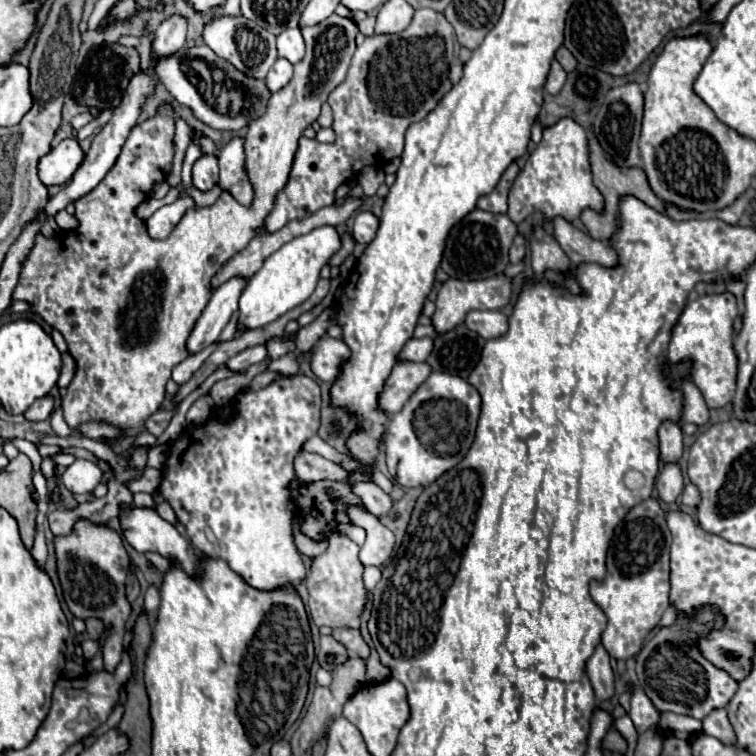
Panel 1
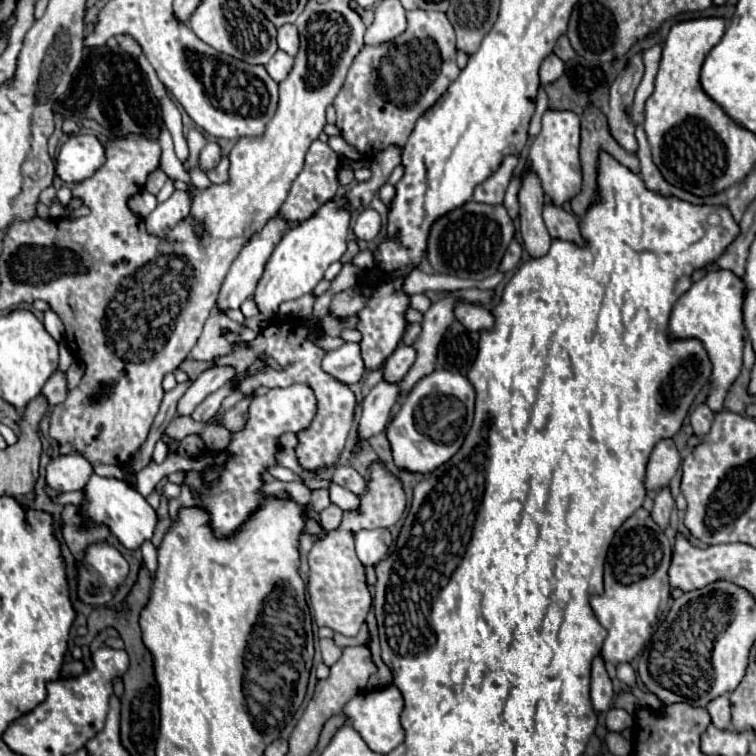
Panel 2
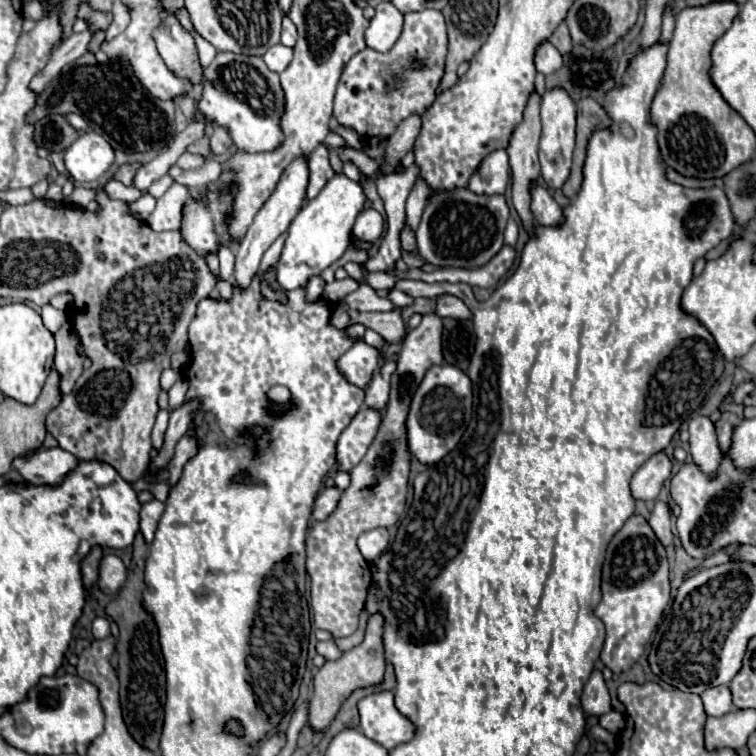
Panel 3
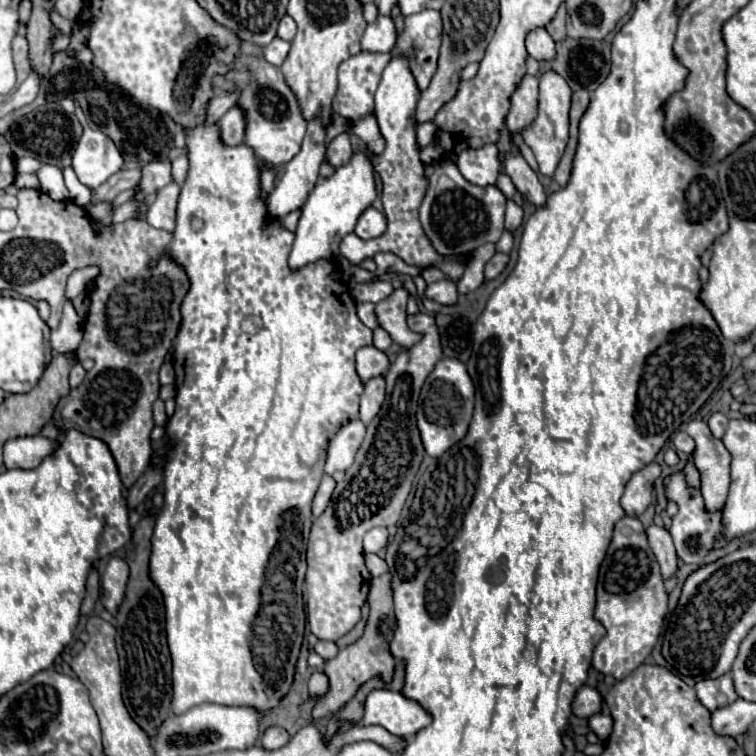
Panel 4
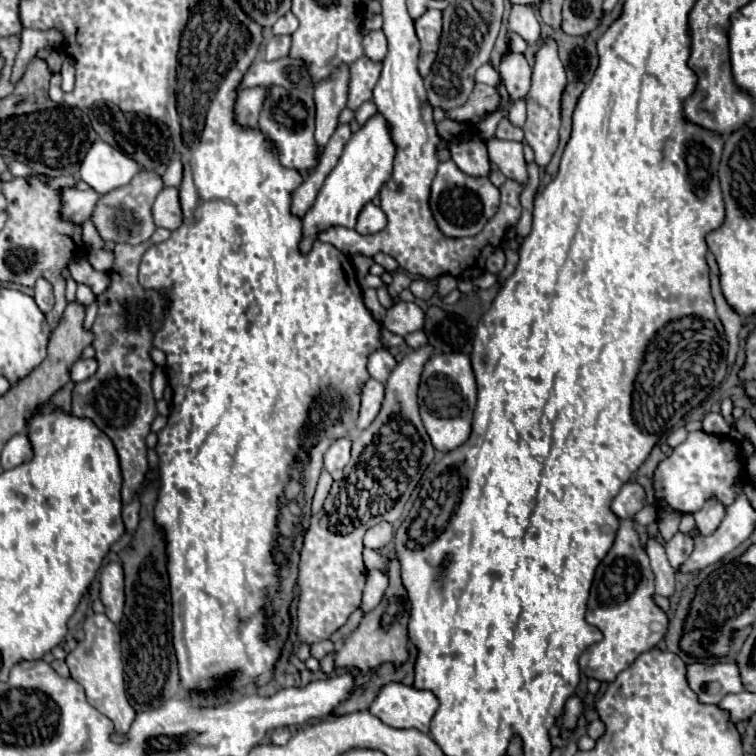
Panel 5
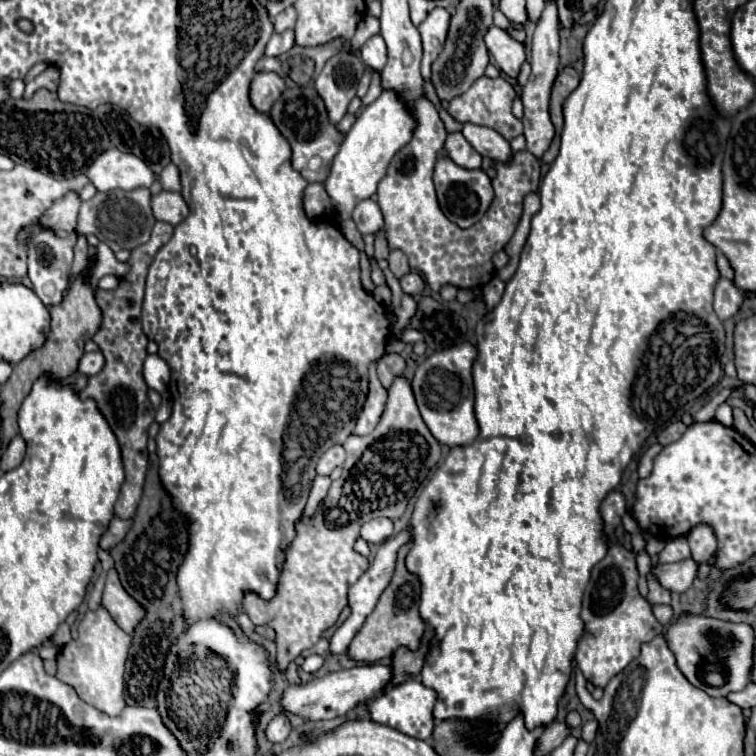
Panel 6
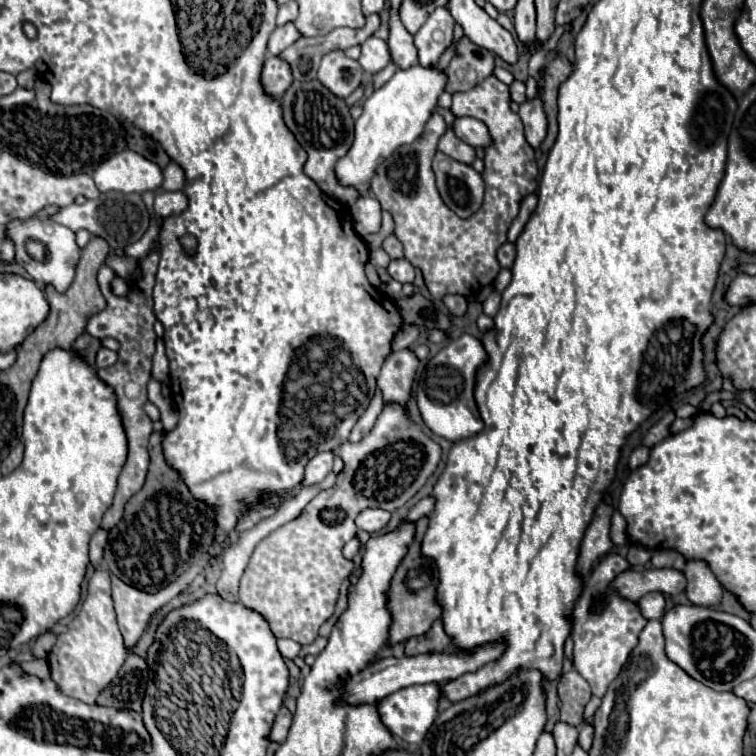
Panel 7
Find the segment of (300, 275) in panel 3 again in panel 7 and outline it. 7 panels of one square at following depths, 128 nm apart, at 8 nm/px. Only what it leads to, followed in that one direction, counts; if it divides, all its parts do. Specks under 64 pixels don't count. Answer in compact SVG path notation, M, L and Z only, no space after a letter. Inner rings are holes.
M416 66L408 70L396 70L392 80L364 102L362 116L354 124L354 142L346 156L336 162L338 182L342 186L356 188L360 194L368 194L376 168L388 156L392 156L396 148L414 142L422 134L426 120L438 104L438 96L444 92L444 84L446 76L436 68Z

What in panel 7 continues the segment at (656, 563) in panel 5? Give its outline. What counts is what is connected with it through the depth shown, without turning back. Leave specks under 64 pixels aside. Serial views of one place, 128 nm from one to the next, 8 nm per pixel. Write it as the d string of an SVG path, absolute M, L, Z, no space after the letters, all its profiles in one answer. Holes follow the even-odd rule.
M646 594L638 600L638 606L644 614L644 618L648 620L660 620L664 616L664 608L666 608L666 600L662 594Z

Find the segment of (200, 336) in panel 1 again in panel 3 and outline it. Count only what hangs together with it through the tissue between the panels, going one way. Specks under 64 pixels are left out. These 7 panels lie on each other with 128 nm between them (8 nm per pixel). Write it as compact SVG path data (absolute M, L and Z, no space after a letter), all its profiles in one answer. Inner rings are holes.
M296 158L282 174L274 194L268 198L268 202L262 206L262 210L256 214L252 226L248 228L246 236L240 240L238 248L236 248L236 264L234 264L234 286L240 290L246 290L252 282L252 278L256 276L258 268L260 268L260 260L264 256L264 252L272 246L272 242L288 230L290 222L294 220L294 216L300 212L302 204L304 204L304 192L306 192L306 184L308 184L308 166L306 166L306 158Z

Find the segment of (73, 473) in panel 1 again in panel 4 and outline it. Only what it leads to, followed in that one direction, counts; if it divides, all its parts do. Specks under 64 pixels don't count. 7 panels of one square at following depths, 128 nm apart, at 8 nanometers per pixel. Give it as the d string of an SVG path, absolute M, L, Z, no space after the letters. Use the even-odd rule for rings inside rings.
M40 434L8 440L4 446L4 464L6 468L32 470L32 468L38 468L38 464L46 456L52 456L54 450L56 450L56 444Z

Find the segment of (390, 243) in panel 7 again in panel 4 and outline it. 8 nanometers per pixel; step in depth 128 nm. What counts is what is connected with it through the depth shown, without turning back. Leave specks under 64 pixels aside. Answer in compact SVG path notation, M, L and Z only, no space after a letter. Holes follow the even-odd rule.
M406 288L394 290L386 300L376 304L376 320L378 326L384 328L394 344L402 348L410 348L420 340L420 334L412 332L406 324L406 302L408 302L408 292Z

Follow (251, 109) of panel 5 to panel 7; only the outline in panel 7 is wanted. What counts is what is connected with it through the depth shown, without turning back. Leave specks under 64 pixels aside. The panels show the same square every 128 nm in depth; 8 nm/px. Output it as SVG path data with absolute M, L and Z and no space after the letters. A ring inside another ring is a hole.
M268 56L262 68L262 88L274 100L280 100L286 88L292 84L290 66L278 56Z

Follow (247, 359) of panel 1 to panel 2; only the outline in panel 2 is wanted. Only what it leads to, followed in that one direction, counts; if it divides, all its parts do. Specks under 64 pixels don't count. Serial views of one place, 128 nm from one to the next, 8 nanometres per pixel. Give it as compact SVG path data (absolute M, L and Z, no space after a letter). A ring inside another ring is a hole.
M216 366L210 368L206 372L202 372L194 382L192 388L188 388L188 392L180 398L178 404L178 414L192 414L192 410L212 392L216 392L222 384L226 384L228 380L232 380L236 376L236 370L232 366Z

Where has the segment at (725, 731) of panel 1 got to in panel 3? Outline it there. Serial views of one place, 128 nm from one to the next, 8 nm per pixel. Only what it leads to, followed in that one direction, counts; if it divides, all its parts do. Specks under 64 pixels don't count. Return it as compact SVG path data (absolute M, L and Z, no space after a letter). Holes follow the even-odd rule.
M724 686L724 688L708 688L708 692L704 692L704 696L702 696L702 702L704 702L706 714L714 716L714 718L720 718L720 716L734 710L728 686Z

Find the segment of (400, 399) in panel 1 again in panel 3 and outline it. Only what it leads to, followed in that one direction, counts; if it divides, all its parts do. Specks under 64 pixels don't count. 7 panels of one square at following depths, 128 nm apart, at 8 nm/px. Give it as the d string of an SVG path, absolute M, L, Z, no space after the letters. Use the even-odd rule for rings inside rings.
M364 406L354 416L354 420L342 432L342 436L338 440L338 446L336 446L336 450L338 450L336 458L338 458L340 470L348 472L364 458L372 440L378 434L380 422L382 422L382 414L374 408L368 408L368 406Z

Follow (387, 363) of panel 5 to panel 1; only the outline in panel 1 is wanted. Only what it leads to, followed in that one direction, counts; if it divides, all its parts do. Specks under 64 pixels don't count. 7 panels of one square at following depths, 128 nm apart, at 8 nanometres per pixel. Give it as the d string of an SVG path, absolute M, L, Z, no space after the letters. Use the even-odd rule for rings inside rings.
M322 336L310 350L310 368L320 380L334 382L340 372L340 364L346 358L348 358L348 346L342 340Z

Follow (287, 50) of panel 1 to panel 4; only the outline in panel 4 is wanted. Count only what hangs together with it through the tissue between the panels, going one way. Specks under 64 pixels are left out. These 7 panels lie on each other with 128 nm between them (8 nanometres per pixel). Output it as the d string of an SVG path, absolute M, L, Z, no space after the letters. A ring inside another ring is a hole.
M284 16L282 20L280 20L280 28L278 28L278 36L282 38L282 40L286 40L286 42L290 42L292 38L294 38L294 34L296 34L296 22L290 18L290 16Z

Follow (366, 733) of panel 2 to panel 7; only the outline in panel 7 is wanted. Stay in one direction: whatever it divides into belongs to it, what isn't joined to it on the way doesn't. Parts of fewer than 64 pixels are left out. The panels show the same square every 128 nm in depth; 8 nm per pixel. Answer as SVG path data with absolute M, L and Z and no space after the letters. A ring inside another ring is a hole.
M422 684L422 686L408 686L392 696L386 696L378 702L378 714L382 724L400 740L420 744L424 736L428 734L430 726L434 724L438 716L438 700L440 700L440 688L438 684Z

